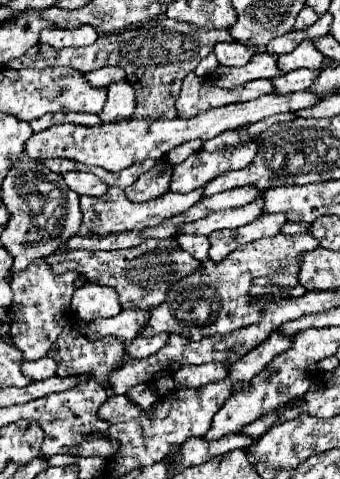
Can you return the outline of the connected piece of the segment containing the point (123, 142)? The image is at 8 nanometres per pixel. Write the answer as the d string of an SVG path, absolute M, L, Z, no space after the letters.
M294 92L294 94L266 94L252 102L240 102L240 104L228 104L220 108L210 108L198 116L192 118L172 118L172 120L118 120L112 124L100 124L100 126L76 126L76 124L60 124L50 126L40 134L34 134L26 144L26 154L34 160L46 160L46 158L72 158L86 166L102 166L110 172L120 172L134 162L142 162L146 158L162 158L166 156L174 146L200 138L210 140L226 130L236 130L244 124L258 122L262 118L268 118L278 112L296 112L298 108L310 108L320 100L318 96L312 96L310 92Z

